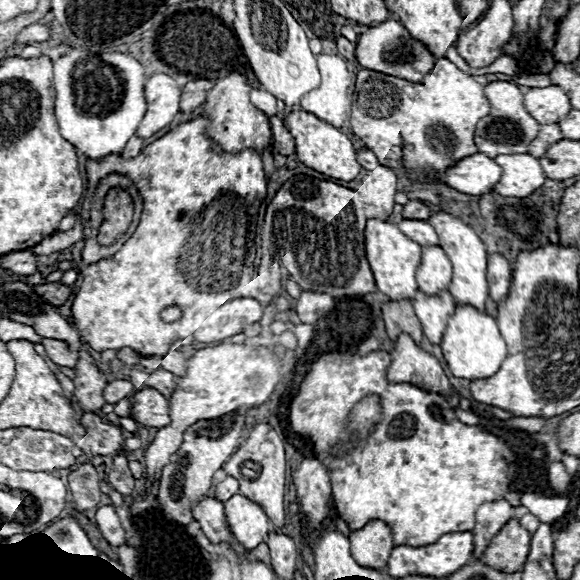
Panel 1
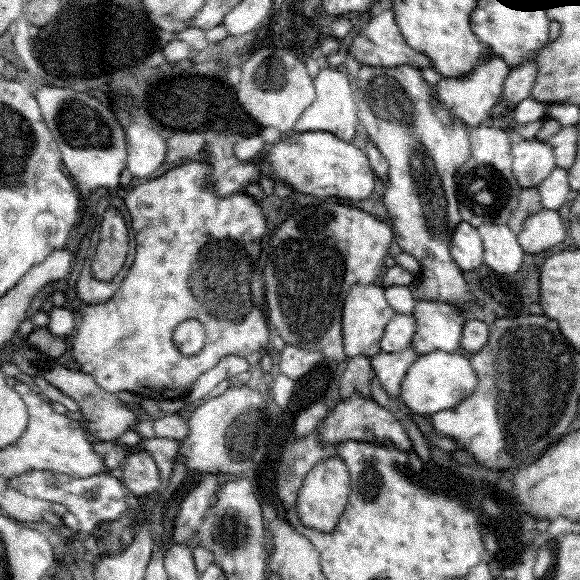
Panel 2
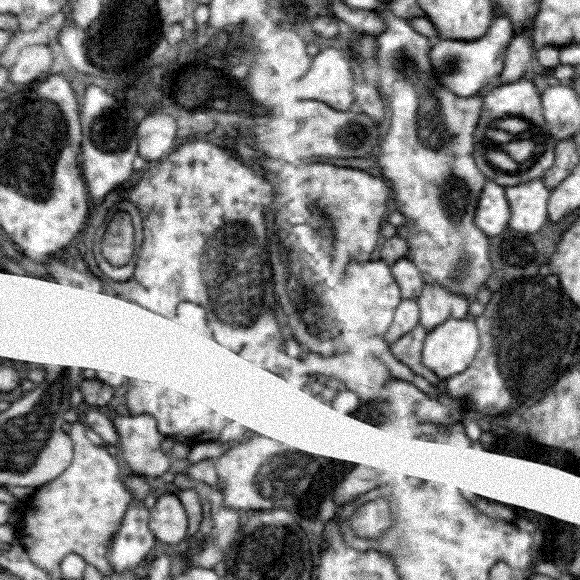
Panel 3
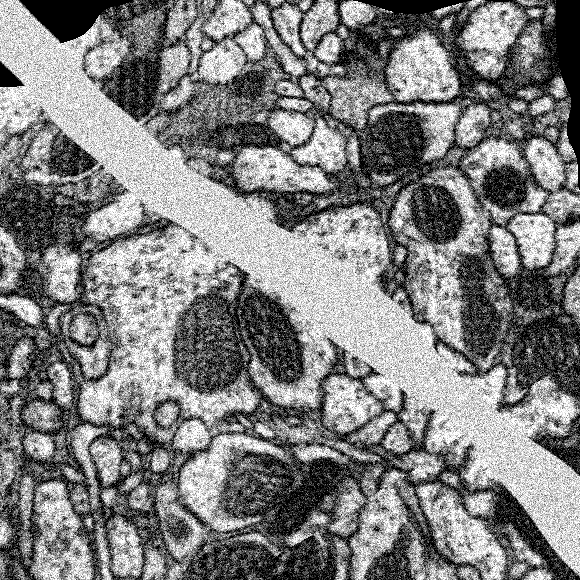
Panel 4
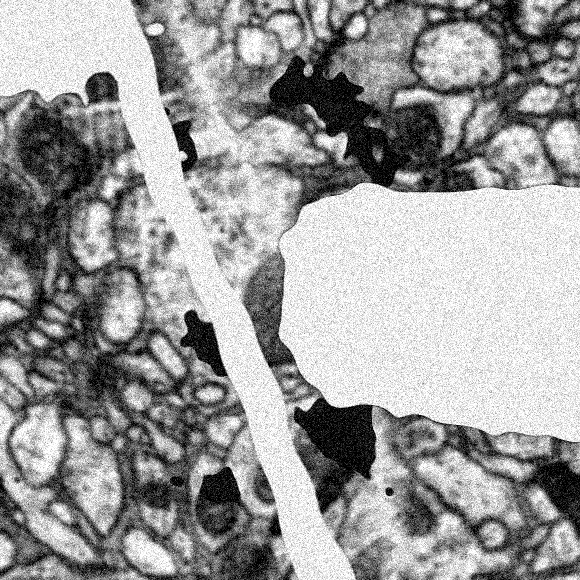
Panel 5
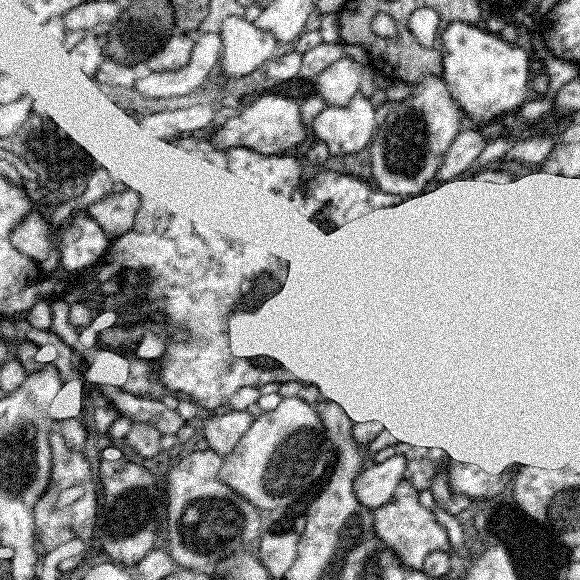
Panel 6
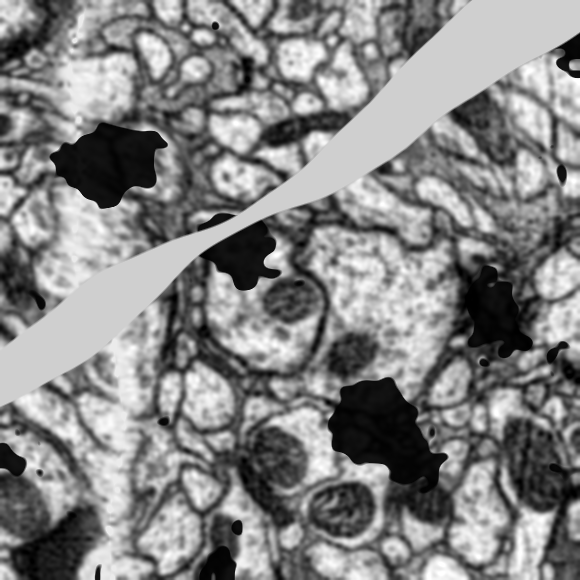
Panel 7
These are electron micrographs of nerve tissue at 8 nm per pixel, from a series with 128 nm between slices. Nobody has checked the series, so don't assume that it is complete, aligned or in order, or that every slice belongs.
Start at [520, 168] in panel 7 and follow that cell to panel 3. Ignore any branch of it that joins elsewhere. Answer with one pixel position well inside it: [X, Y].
[87, 9]

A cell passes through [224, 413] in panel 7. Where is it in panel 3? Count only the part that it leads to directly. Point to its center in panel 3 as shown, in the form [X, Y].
[371, 298]

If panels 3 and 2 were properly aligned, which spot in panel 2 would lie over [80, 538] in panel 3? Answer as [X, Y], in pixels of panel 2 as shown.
[51, 485]

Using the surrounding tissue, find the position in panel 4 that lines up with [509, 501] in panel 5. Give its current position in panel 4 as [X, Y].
[484, 544]

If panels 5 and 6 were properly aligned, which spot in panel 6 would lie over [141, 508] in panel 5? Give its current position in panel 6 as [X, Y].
[111, 533]

